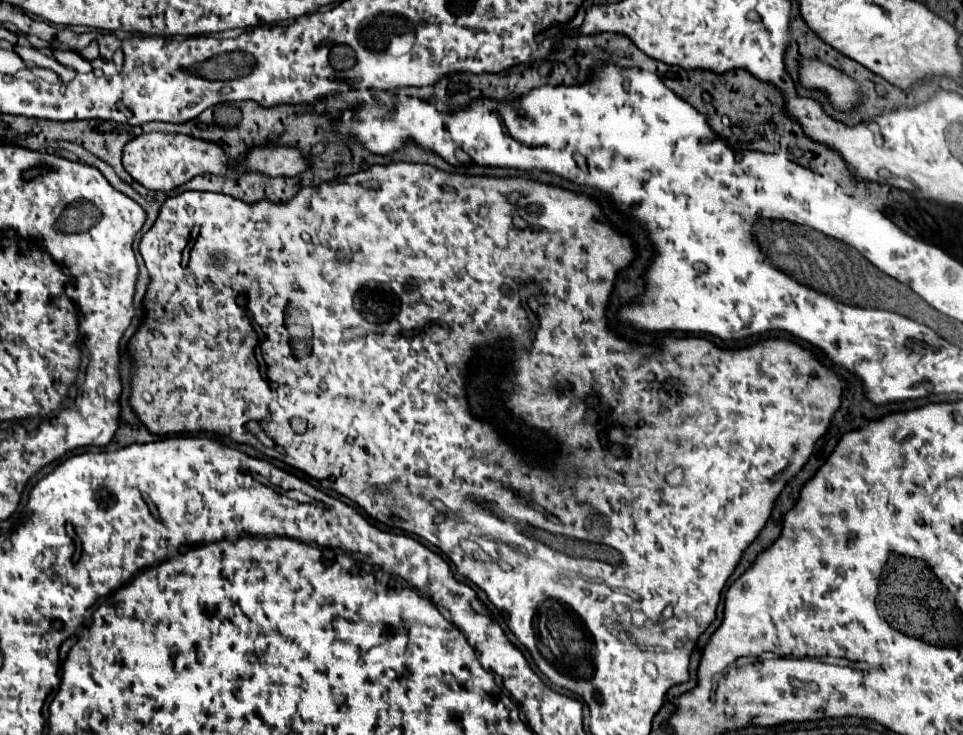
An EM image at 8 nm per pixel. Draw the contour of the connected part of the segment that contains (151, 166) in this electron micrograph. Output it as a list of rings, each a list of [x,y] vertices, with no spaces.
[[[141,134],[133,138],[123,150],[123,166],[125,170],[145,188],[149,190],[173,190],[193,176],[211,172],[211,174],[227,174],[227,156],[217,148],[217,144],[209,144],[205,140],[197,140],[185,134]]]

